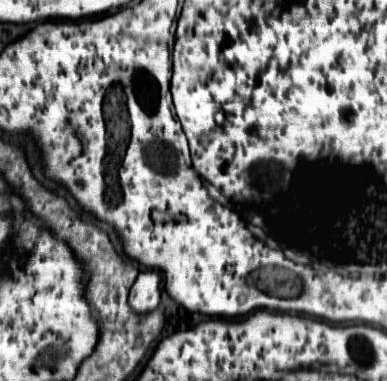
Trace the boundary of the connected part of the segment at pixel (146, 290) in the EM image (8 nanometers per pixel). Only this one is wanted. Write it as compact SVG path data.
M142 271L130 289L130 307L136 313L152 311L160 305L160 273Z

